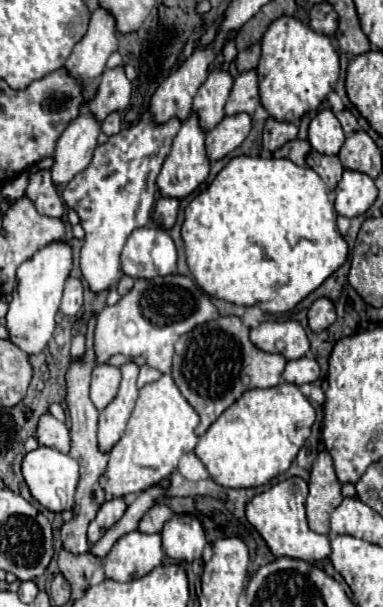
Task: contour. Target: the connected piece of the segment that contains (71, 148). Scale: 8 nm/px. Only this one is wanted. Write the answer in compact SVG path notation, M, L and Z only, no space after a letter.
M91 111L81 113L73 123L69 123L55 147L55 163L51 167L53 183L67 183L89 165L99 133L101 123Z

